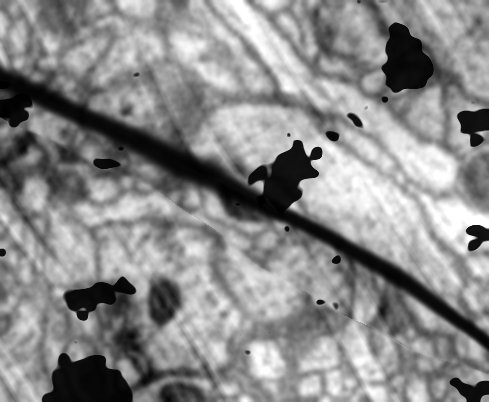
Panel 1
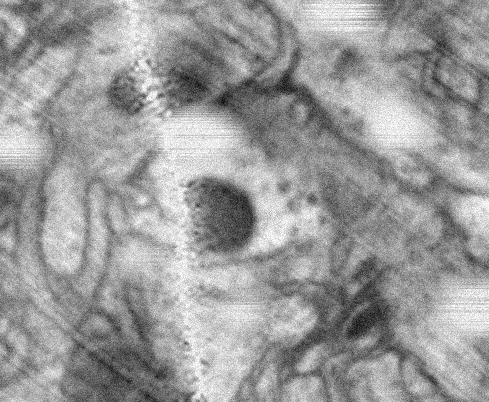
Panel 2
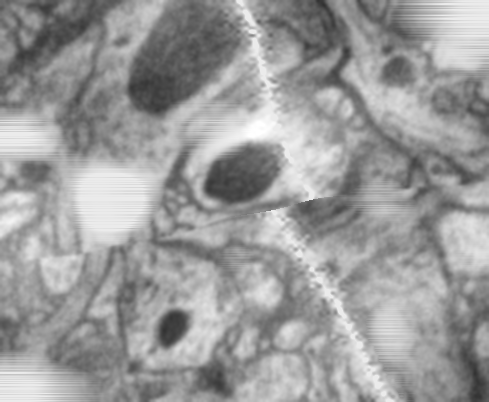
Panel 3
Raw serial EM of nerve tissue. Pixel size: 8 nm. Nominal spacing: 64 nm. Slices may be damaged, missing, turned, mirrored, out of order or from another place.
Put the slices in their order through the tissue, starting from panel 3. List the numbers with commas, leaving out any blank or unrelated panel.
3, 2, 1

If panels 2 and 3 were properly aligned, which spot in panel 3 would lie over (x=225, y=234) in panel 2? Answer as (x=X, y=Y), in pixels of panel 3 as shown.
(x=252, y=185)

